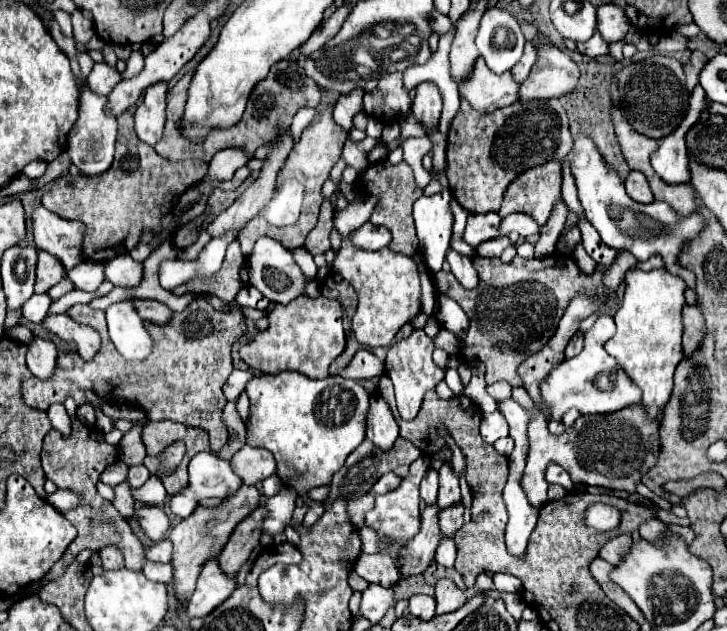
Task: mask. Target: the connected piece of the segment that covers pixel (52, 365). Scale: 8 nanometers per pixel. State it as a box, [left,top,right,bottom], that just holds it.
[26,338,56,380]

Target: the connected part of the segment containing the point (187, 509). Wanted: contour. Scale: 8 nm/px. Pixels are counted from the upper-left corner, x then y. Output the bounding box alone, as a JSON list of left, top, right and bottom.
[170,452,242,518]

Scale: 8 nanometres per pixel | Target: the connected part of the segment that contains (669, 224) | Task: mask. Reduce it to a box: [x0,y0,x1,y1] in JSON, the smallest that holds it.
[566,134,706,274]

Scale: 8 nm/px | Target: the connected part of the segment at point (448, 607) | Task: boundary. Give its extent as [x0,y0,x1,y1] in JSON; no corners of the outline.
[436,578,468,614]

